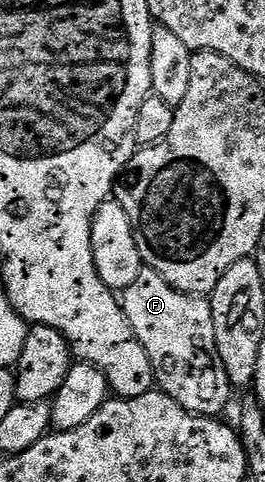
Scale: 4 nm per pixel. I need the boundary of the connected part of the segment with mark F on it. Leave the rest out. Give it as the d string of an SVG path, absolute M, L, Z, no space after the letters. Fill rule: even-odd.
M150 267L140 269L138 278L130 282L130 286L122 293L124 313L146 354L150 358L150 366L159 391L167 392L174 402L178 402L187 412L195 412L198 416L221 415L220 411L232 400L234 389L226 372L222 358L216 352L216 335L214 334L214 314L211 299L202 296L191 296L166 282L162 274Z

